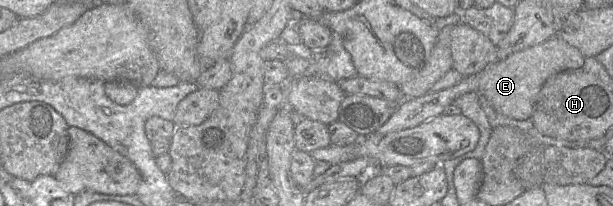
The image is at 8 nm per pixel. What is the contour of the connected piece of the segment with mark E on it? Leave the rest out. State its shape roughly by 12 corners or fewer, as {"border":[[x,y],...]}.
{"border":[[555,35],[490,63],[477,92],[498,113],[529,119],[545,81],[582,68]]}

